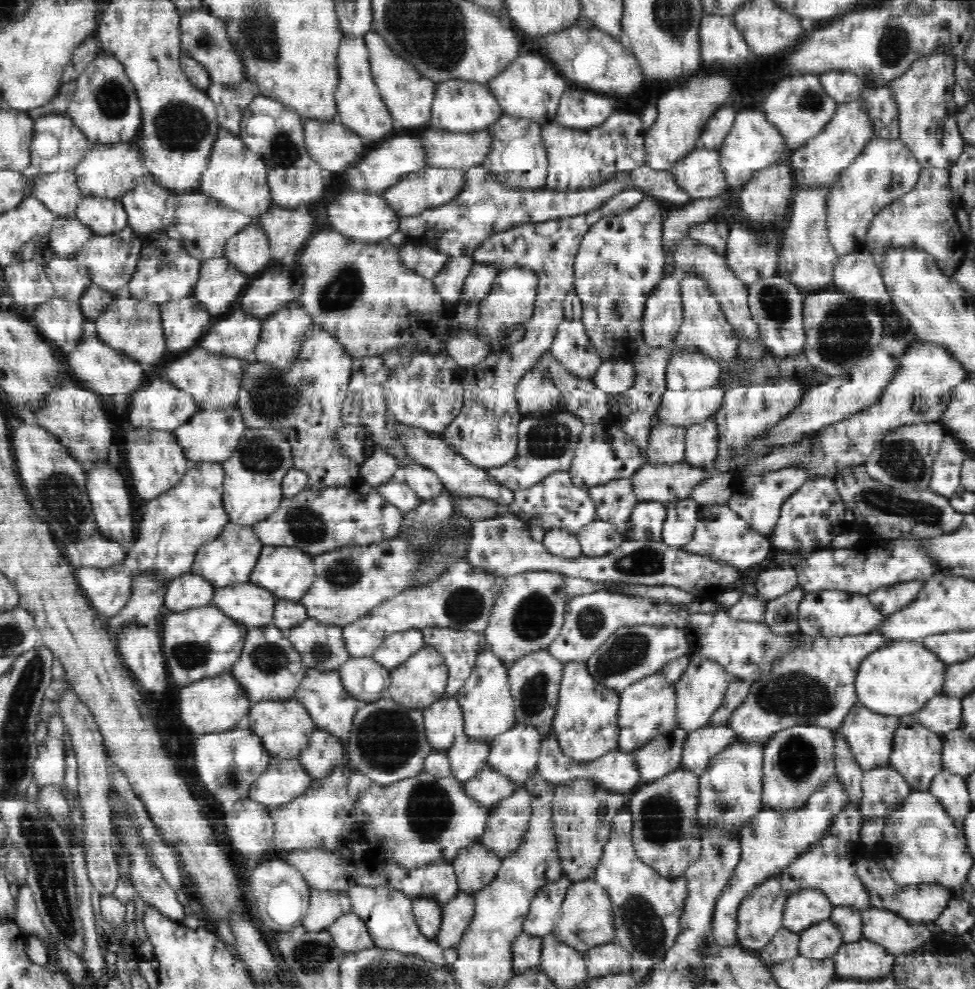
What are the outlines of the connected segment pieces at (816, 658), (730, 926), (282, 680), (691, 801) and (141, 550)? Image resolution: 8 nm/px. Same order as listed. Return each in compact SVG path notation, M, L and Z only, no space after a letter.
M877 629L860 635L830 638L824 638L823 636L806 637L802 636L802 632L798 630L795 635L792 636L792 639L796 639L797 643L795 644L795 647L789 651L786 651L785 653L782 653L781 655L775 656L775 662L772 663L769 667L767 675L760 677L758 682L751 684L751 689L746 696L746 700L744 700L744 702L738 706L738 709L731 715L728 724L730 728L733 728L733 730L737 732L738 741L745 743L760 743L764 745L771 737L773 737L774 733L778 733L779 731L797 725L818 725L825 727L826 729L838 730L838 728L840 728L845 721L845 716L850 713L850 710L852 710L853 706L857 703L857 690L855 689L854 683L856 673L858 672L858 667L861 665L861 660L863 658L866 658L866 656L868 656L868 654L871 652L874 652L875 650L878 650L878 648L889 644L889 640L888 637L886 637L886 634L882 633L882 631L878 631Z
M834 774L808 798L803 807L786 812L764 807L740 828L741 858L734 876L730 878L715 904L712 933L716 944L731 946L737 942L737 914L742 899L745 899L764 879L782 872L796 858L810 851L830 830L834 817L844 812L849 802L849 792L845 790L841 776Z
M273 623L249 628L239 659L230 672L245 690L245 696L257 703L263 699L292 699L307 668L300 653L293 647L286 633Z
M685 768L674 769L671 774L654 783L641 784L628 802L633 816L633 848L639 860L649 864L658 874L680 877L700 858L701 830L697 825L700 776Z
M191 463L176 486L147 501L138 540L127 548L126 560L122 562L132 578L149 574L167 586L173 578L189 572L197 550L218 538L229 523L229 515L223 505L224 480L223 463Z

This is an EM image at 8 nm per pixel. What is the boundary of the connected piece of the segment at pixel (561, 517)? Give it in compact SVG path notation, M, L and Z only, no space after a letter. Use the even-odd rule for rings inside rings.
M566 470L552 472L540 482L534 483L534 486L513 491L513 501L510 502L509 509L526 526L539 526L546 532L552 529L566 529L577 535L586 524L597 520L595 504L588 490L574 483Z

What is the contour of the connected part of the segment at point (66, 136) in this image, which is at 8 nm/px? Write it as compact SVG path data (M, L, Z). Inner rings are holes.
M48 114L48 116L37 118L34 130L36 132L52 132L60 142L60 152L56 152L50 158L42 158L42 156L32 154L32 166L38 166L39 174L74 170L86 151L95 145L74 124L74 121L64 114Z

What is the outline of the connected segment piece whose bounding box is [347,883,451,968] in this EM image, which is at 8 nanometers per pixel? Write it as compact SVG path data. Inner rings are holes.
M356 883L354 886L350 887L347 893L351 900L351 911L364 919L369 929L369 935L373 938L376 947L385 947L386 950L397 950L402 954L417 954L427 961L433 962L435 965L451 968L444 959L444 949L441 947L440 943L421 933L417 925L417 919L413 913L412 899L406 895L404 891L393 890L386 886L362 886L360 883Z

